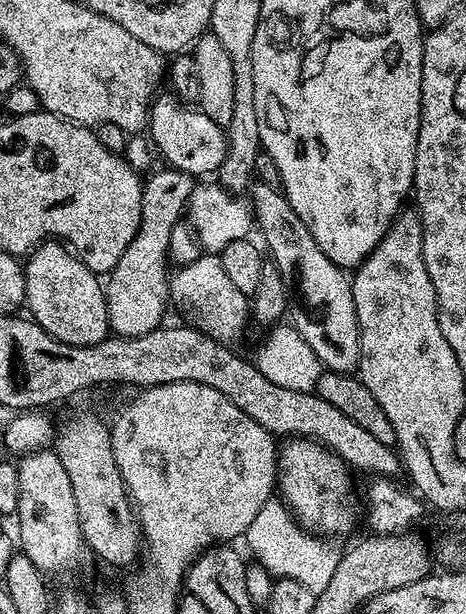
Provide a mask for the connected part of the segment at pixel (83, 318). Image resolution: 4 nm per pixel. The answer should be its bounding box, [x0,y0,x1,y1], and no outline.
[25,241,109,347]

